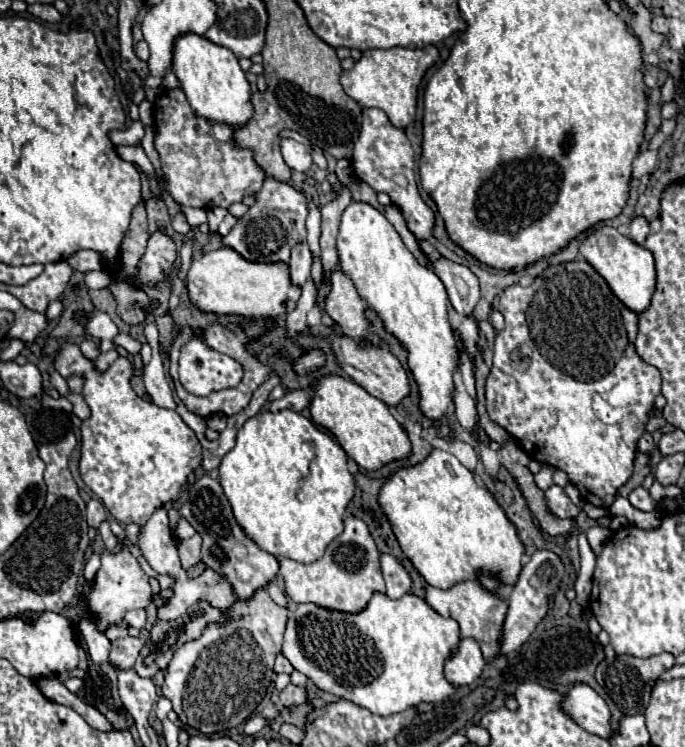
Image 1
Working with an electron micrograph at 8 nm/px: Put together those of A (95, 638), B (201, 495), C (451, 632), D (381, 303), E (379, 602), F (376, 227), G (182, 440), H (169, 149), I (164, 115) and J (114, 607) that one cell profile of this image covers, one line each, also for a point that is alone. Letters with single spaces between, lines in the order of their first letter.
A
B
C E
D F
G
H I
J

